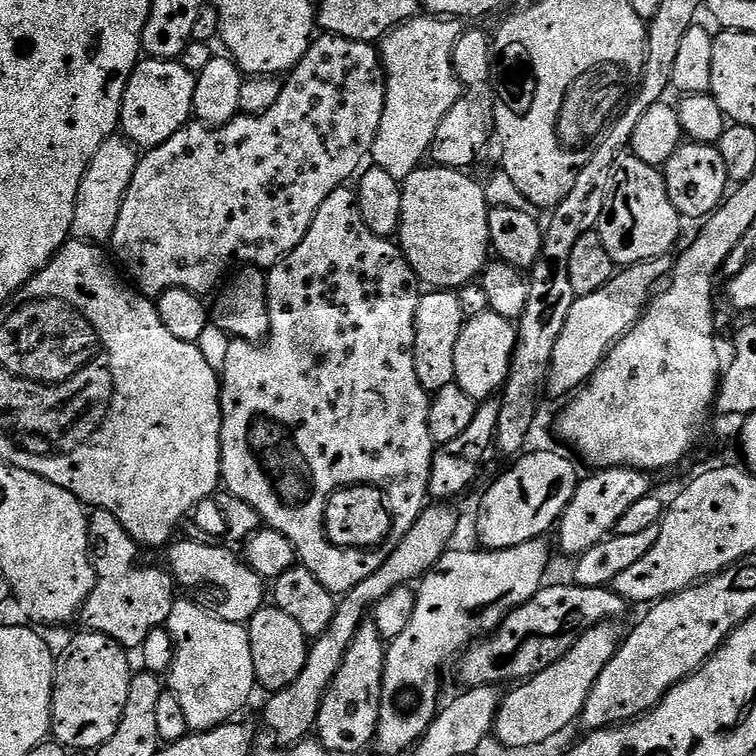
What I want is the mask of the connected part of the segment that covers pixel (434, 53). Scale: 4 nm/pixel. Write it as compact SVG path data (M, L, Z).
M424 14L400 24L380 42L378 51L385 72L384 104L370 158L375 167L386 171L395 180L403 182L416 168L421 167L422 158L425 159L442 118L464 91L455 76L452 62L453 49L463 31L461 19Z

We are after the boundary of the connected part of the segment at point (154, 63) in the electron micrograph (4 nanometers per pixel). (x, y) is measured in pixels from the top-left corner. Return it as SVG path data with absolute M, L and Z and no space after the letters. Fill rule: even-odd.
M141 59L130 74L126 94L120 103L119 131L140 150L157 148L166 138L174 138L174 134L193 119L195 85L196 73L188 70L179 59Z

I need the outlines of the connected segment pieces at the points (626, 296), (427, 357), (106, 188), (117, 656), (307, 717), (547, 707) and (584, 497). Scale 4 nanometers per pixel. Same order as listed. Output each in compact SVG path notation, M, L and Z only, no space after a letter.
M666 255L621 267L612 280L602 286L602 290L577 296L574 306L570 306L570 314L566 314L566 326L558 342L554 342L554 354L550 358L546 381L547 395L549 392L552 396L567 397L586 383L609 350L640 321L640 315L648 307L654 289L671 273L673 263L673 257Z
M428 290L421 295L418 302L418 310L416 311L416 333L414 334L414 371L418 374L418 382L430 394L442 390L446 386L454 383L456 375L454 374L454 346L458 346L458 334L462 334L464 329L464 321L466 317L462 314L462 302L458 302L456 292L452 290Z
M113 134L98 146L98 154L94 154L90 166L86 166L86 174L82 174L82 182L78 186L71 239L101 246L111 241L114 226L118 226L118 210L122 210L130 178L134 178L137 159L137 149L123 135Z
M80 630L69 642L68 648L59 649L56 662L56 681L52 687L51 739L65 750L89 748L95 750L114 738L134 668L128 665L129 653L106 634Z
M436 502L425 507L414 522L414 526L406 530L402 542L398 542L390 558L386 558L386 562L382 562L382 566L378 566L378 570L374 570L370 578L362 578L362 582L358 582L354 590L345 592L339 597L334 618L330 618L330 626L326 626L323 634L311 641L302 674L298 674L298 678L290 686L267 697L268 705L264 708L264 720L272 727L273 734L281 740L277 740L281 745L299 744L315 729L322 698L334 674L338 674L338 666L342 666L342 658L358 626L366 618L366 613L375 608L378 601L386 598L390 590L419 581L444 557L444 553L449 551L451 544L448 543L455 538L456 527L460 524L452 507L453 505L448 502Z
M611 623L596 624L554 666L513 687L509 696L505 695L496 711L494 725L495 739L500 739L508 748L532 748L535 744L544 744L552 740L563 728L581 719L584 703L602 670L614 658L620 648L621 637Z
M602 468L591 473L579 481L576 485L576 493L573 494L572 500L566 506L563 516L558 521L558 532L560 528L560 548L564 552L569 552L572 558L580 555L581 552L590 550L590 546L594 546L598 542L607 540L616 530L618 518L622 518L622 514L626 514L626 510L630 510L630 506L634 506L634 502L638 502L638 498L649 495L653 491L649 473L639 472L636 468Z

